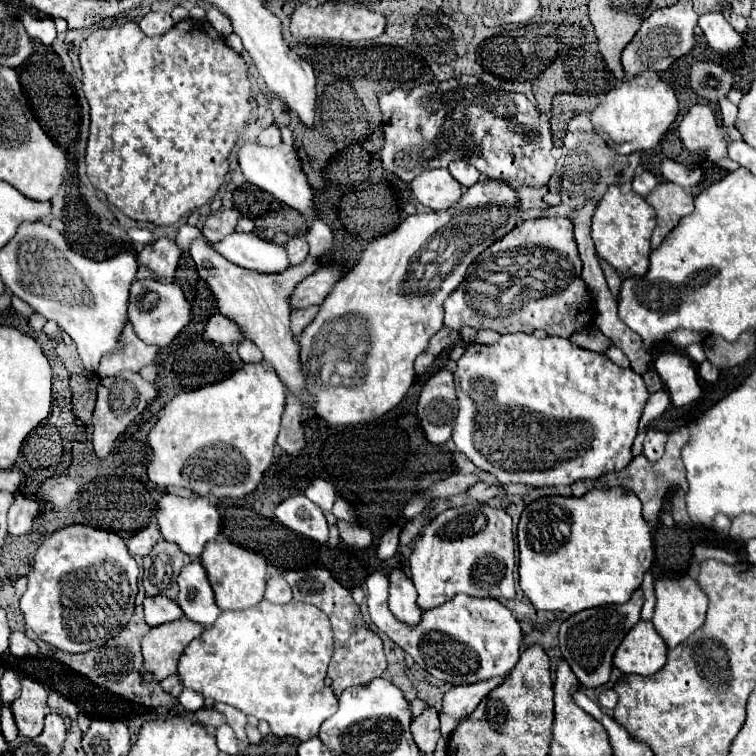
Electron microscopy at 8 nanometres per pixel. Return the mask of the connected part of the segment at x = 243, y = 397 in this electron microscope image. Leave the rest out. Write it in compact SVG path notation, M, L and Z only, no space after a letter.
M245 364L235 370L229 380L203 386L199 390L177 394L161 412L157 424L149 432L153 456L147 476L157 486L183 486L203 496L245 496L257 488L261 476L271 466L279 422L285 410L285 386L267 364Z

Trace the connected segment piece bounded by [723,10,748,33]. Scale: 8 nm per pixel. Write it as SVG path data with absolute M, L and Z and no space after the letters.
M725 10L723 12L725 14L725 18L731 22L731 25L737 32L744 33L746 30L748 30L747 21L746 18L741 15L733 14L733 12L729 12L729 10Z

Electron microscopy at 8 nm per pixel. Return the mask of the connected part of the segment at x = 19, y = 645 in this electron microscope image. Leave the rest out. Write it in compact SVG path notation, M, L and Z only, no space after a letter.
M11 632L9 638L9 652L13 656L27 656L27 654L37 654L37 644L29 640L23 632Z

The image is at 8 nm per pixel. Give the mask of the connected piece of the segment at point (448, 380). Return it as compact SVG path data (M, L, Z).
M441 368L425 382L417 402L417 416L429 442L445 444L451 438L451 424L457 418L457 394L451 370Z

